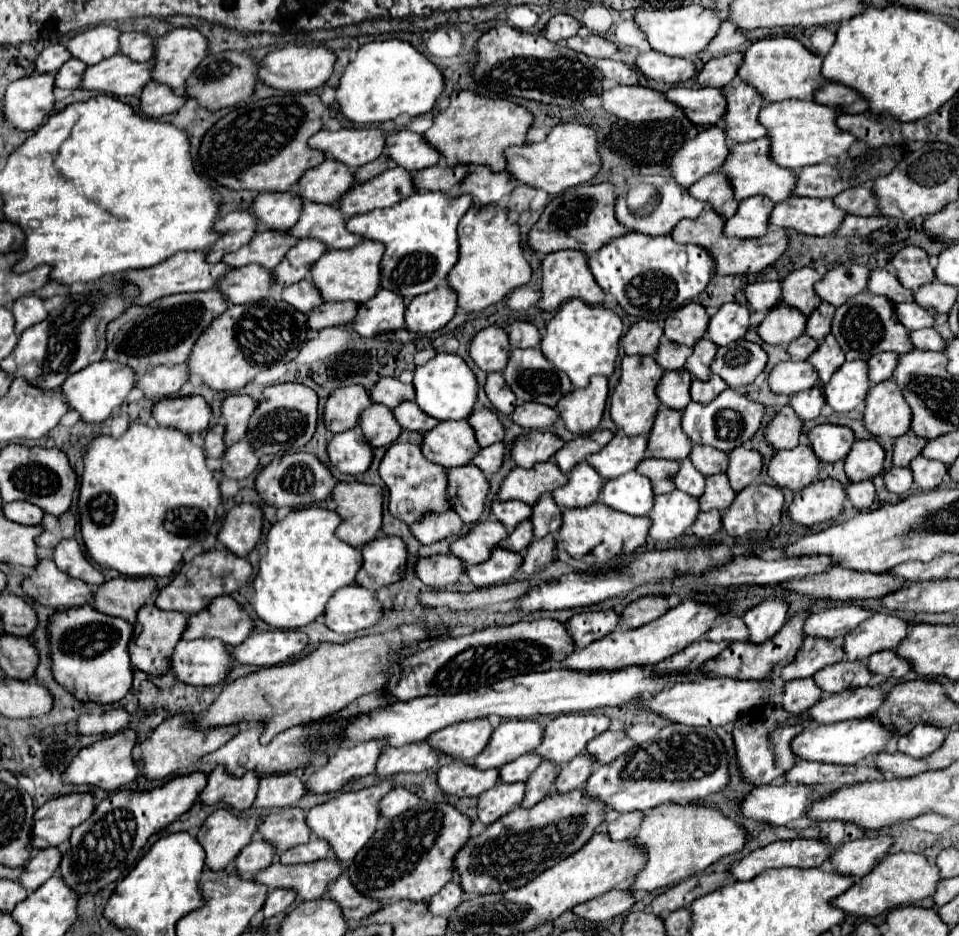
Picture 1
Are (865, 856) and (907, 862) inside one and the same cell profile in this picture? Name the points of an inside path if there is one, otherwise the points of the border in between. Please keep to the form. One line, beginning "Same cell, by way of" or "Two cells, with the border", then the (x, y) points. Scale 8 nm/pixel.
Two cells, with the border (854, 881), (865, 877), (877, 863), (877, 860), (883, 859), (889, 854)

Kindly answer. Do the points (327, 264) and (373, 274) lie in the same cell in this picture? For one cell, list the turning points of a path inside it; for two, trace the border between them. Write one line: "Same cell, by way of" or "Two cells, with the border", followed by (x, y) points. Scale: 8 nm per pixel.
Same cell, by way of (366, 272)

